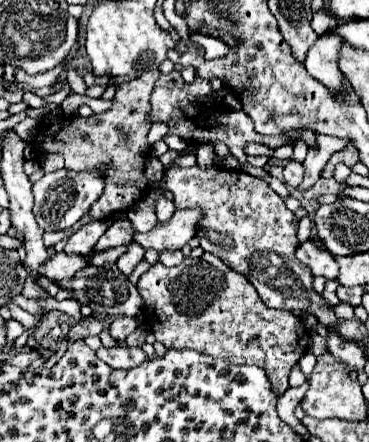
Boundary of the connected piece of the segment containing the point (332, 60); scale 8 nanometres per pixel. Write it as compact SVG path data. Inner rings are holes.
M328 31L319 36L318 40L311 46L307 53L304 66L312 78L320 80L328 88L342 88L344 76L338 68L338 48L342 39L336 33Z

